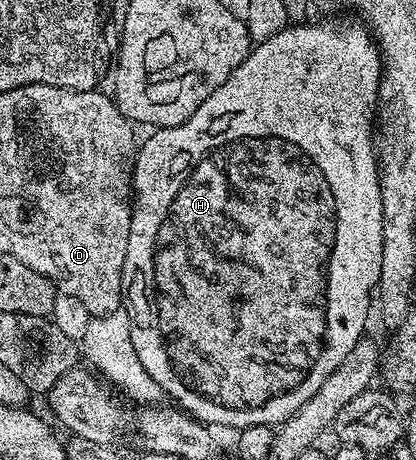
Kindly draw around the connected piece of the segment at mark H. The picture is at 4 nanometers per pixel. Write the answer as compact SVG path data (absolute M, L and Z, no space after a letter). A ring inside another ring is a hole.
M348 21L344 26L340 25L308 25L309 23L292 23L288 28L278 31L278 35L274 35L274 39L266 39L259 42L249 52L246 60L236 68L230 75L230 79L226 79L226 83L222 83L222 87L218 87L218 91L214 91L206 100L198 107L198 111L194 111L194 115L190 115L190 119L181 125L175 125L172 129L156 129L148 138L143 138L142 144L136 151L136 166L132 172L132 218L130 219L130 243L126 243L126 263L124 264L124 292L126 298L126 308L128 317L132 320L130 327L130 343L134 343L134 351L138 351L138 359L142 359L142 367L146 367L146 371L150 375L150 379L154 379L154 383L158 383L158 387L162 387L164 397L170 399L173 397L175 404L179 406L183 412L191 414L196 420L203 422L209 427L217 427L216 425L229 425L233 431L248 429L251 425L267 425L269 427L279 427L284 422L298 412L304 403L310 400L315 393L322 387L322 383L326 383L326 379L330 379L330 375L334 375L338 371L338 367L342 367L344 362L352 356L354 347L360 342L360 338L365 336L366 329L364 324L368 321L368 308L373 308L374 294L377 292L380 283L380 272L382 271L382 191L380 190L380 167L378 164L378 145L374 140L374 114L378 109L378 98L380 95L380 78L382 76L382 58L379 49L376 48L375 40L367 28L363 24ZM240 135L250 135L248 143L242 141L230 141L238 139ZM228 145L234 145L232 153L228 155ZM204 153L210 155L212 159L208 161L216 161L220 167L200 167L200 165L208 165L208 161L204 159Z

